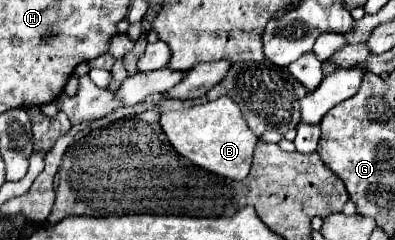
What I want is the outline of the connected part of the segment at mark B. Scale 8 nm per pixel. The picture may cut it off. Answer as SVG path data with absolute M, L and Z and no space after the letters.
M220 96L214 102L196 104L178 112L164 112L160 116L160 124L176 152L196 166L230 180L244 180L248 176L258 138L248 128L236 102L228 96Z

